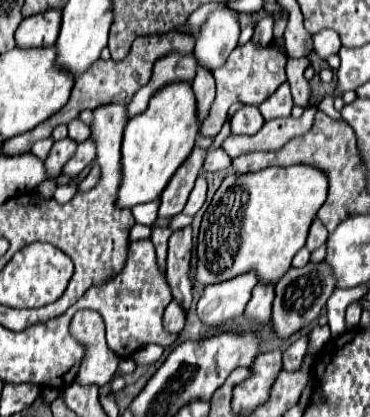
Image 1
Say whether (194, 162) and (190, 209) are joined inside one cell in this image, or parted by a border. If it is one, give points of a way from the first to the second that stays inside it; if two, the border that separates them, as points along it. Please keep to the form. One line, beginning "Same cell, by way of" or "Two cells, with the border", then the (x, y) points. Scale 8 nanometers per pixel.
Two cells, with the border (183, 212), (183, 209), (187, 204), (189, 195), (193, 190), (195, 181), (201, 173)

